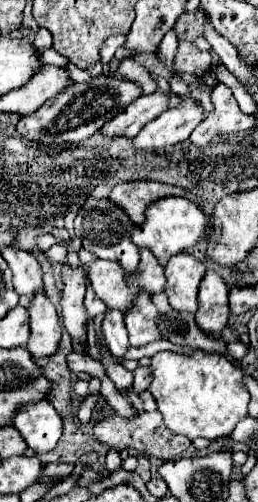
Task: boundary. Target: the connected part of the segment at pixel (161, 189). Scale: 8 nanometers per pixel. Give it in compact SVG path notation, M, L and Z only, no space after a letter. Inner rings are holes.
M148 179L120 183L110 191L108 197L114 203L118 203L120 207L124 207L124 211L128 211L130 219L136 225L140 225L146 221L146 207L150 203L154 203L156 199L164 199L170 195L192 199L192 193L184 187L176 187L176 185L160 183L160 181L148 181Z

